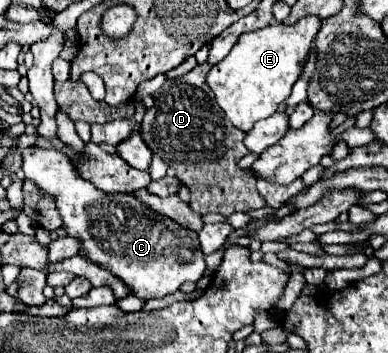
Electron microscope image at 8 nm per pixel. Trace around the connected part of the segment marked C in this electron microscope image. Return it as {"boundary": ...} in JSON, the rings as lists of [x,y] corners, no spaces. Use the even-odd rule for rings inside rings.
{"boundary":[[[25,148],[23,150],[23,172],[29,180],[33,180],[39,190],[53,194],[57,202],[57,210],[63,218],[63,228],[69,236],[75,236],[81,244],[79,256],[85,256],[87,260],[93,260],[95,264],[101,264],[105,270],[113,272],[117,278],[121,278],[135,296],[143,300],[151,298],[163,298],[175,290],[181,288],[183,282],[197,282],[205,270],[205,256],[199,248],[197,232],[187,230],[183,226],[177,226],[167,216],[161,216],[159,212],[153,212],[151,208],[145,208],[133,194],[105,194],[97,190],[91,182],[85,182],[75,172],[71,160],[59,152],[59,150],[39,150],[39,148]]]}

